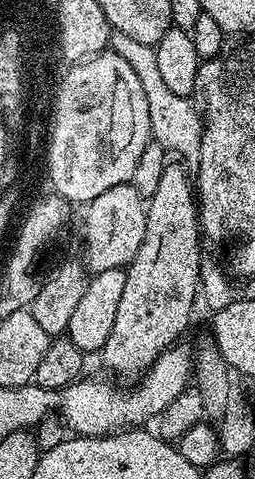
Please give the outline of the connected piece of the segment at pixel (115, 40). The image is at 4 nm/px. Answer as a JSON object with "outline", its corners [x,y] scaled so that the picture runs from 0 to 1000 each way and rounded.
{"outline":[[[447,65],[431,75],[427,104],[451,106],[502,136],[518,136],[518,152],[549,161],[549,186],[565,186],[565,211],[580,211],[580,253],[600,296],[651,309],[655,317],[682,315],[702,334],[733,351],[773,351],[784,336],[784,303],[792,301],[792,242],[780,225],[745,217],[749,209],[725,198],[675,194],[643,169],[627,169],[627,144],[612,144],[604,98],[565,94],[490,69]]]}

